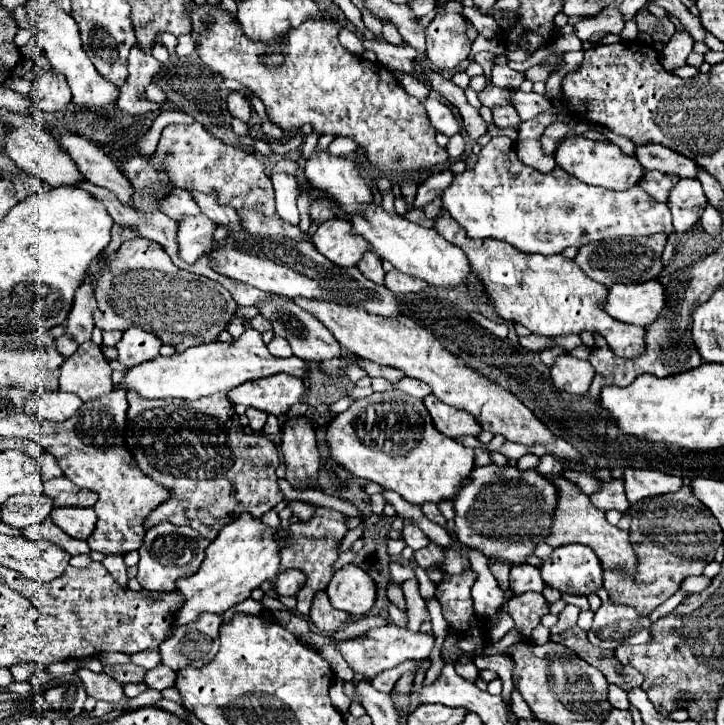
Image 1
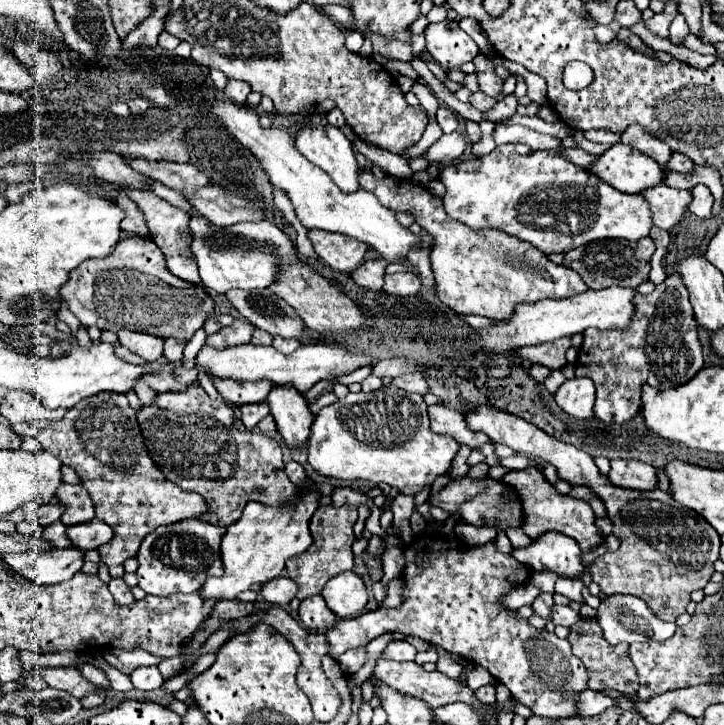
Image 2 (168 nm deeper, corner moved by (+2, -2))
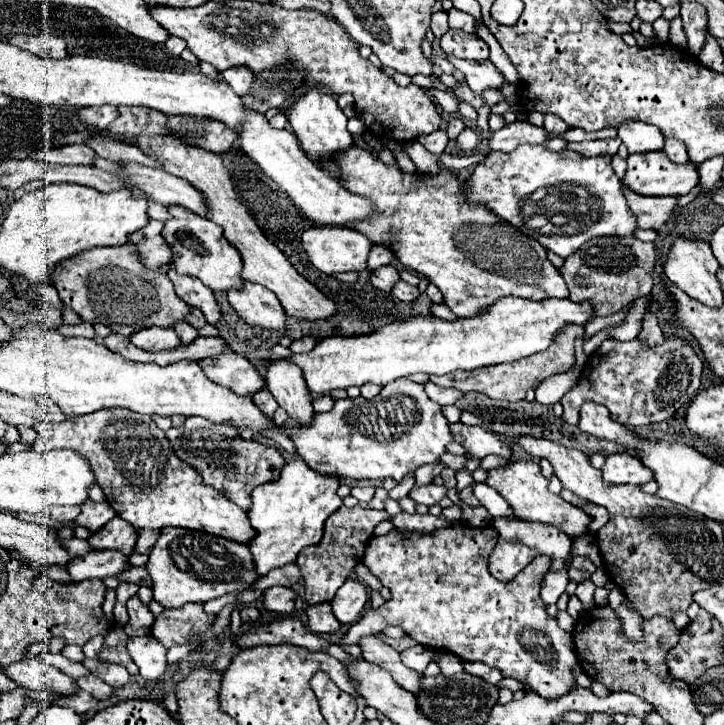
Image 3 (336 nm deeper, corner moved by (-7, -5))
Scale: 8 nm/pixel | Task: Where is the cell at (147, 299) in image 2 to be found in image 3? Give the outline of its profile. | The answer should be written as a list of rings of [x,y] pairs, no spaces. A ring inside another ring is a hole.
[[[126,243],[124,247],[96,247],[90,251],[84,251],[80,255],[74,255],[66,259],[66,263],[60,263],[58,271],[54,271],[54,287],[64,301],[66,307],[74,309],[84,321],[88,323],[102,323],[110,327],[114,333],[120,333],[124,337],[130,337],[132,333],[138,333],[148,327],[162,327],[162,329],[172,329],[176,321],[186,321],[190,315],[192,307],[182,301],[168,275],[162,273],[162,269],[150,269],[142,263],[138,257],[138,247],[132,243]]]

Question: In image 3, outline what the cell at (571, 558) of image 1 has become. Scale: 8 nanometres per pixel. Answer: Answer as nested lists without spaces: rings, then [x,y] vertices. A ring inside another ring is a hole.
[[[496,517],[494,527],[500,537],[494,549],[494,557],[490,557],[490,573],[500,581],[508,581],[516,573],[520,573],[538,555],[546,555],[550,559],[562,559],[562,561],[568,561],[572,555],[574,541],[564,531],[558,531],[558,527],[542,525],[542,523],[526,523],[516,517],[514,519]]]

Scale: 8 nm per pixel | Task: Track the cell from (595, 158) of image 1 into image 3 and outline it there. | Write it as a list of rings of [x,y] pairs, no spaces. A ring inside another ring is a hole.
[[[664,151],[632,153],[626,159],[628,169],[622,185],[640,195],[686,195],[698,183],[698,167],[692,163],[676,165],[666,159]]]

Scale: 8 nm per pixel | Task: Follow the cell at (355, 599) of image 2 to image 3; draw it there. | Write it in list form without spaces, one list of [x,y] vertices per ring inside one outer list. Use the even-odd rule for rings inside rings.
[[[346,579],[344,585],[338,589],[336,597],[332,599],[332,611],[340,623],[350,625],[362,617],[366,603],[368,589],[358,579]]]

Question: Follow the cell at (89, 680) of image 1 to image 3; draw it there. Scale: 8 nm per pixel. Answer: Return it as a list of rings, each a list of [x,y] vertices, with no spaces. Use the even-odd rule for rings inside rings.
[[[40,657],[22,659],[4,671],[18,687],[32,691],[52,691],[56,695],[72,695],[78,691],[76,679],[62,673],[58,667],[44,663]]]

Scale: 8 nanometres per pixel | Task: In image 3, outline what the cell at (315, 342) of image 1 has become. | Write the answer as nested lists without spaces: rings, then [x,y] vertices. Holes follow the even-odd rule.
[[[246,281],[246,287],[242,291],[228,291],[228,301],[248,325],[278,331],[282,333],[280,343],[285,347],[290,346],[292,340],[286,337],[288,331],[286,313],[282,303],[272,291],[264,289],[262,285]]]

